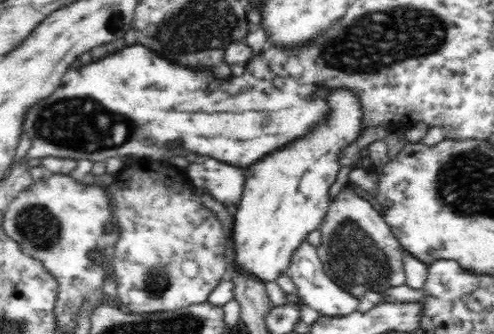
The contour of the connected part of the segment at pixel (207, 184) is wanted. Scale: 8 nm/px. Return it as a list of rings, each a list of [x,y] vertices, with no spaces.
[[[201,157],[184,168],[190,183],[194,188],[202,188],[203,192],[224,203],[224,206],[233,209],[240,202],[245,189],[245,174],[242,167],[234,166],[212,157]]]

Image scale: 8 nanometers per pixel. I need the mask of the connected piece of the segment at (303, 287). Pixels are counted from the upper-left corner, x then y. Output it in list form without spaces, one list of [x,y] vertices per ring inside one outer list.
[[[305,238],[298,244],[298,248],[294,250],[290,260],[290,266],[285,273],[290,276],[296,285],[294,292],[300,296],[300,302],[317,310],[320,315],[326,317],[341,317],[356,312],[362,307],[358,298],[342,290],[340,286],[330,280],[330,277],[326,275],[326,271],[323,269],[317,248],[305,241]]]

